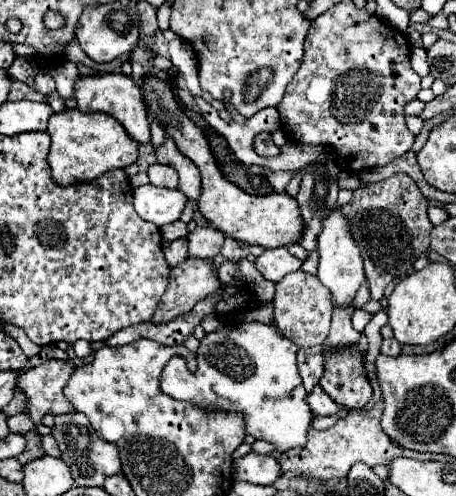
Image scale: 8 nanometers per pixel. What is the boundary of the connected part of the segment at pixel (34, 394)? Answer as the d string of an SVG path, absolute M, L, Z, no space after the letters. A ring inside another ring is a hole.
M51 358L19 374L17 388L25 398L25 412L33 424L43 424L43 418L47 414L63 416L75 412L63 394L63 388L73 370L75 366L71 362Z

